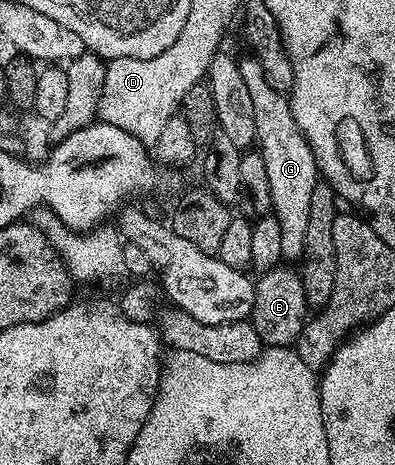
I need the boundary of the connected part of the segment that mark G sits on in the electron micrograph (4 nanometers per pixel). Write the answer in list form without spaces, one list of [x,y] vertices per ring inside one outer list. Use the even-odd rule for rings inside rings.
[[[248,56],[242,57],[239,61],[239,72],[243,72],[243,81],[251,95],[251,105],[255,116],[255,128],[257,129],[257,142],[263,156],[263,164],[267,167],[267,177],[271,183],[271,213],[279,220],[279,232],[281,233],[283,252],[282,259],[300,260],[303,256],[303,243],[307,237],[307,219],[311,212],[311,192],[315,192],[319,181],[317,161],[311,152],[311,144],[303,136],[299,124],[295,124],[295,116],[289,107],[289,99],[284,93],[280,94],[272,86],[270,75],[266,74],[259,58]]]

